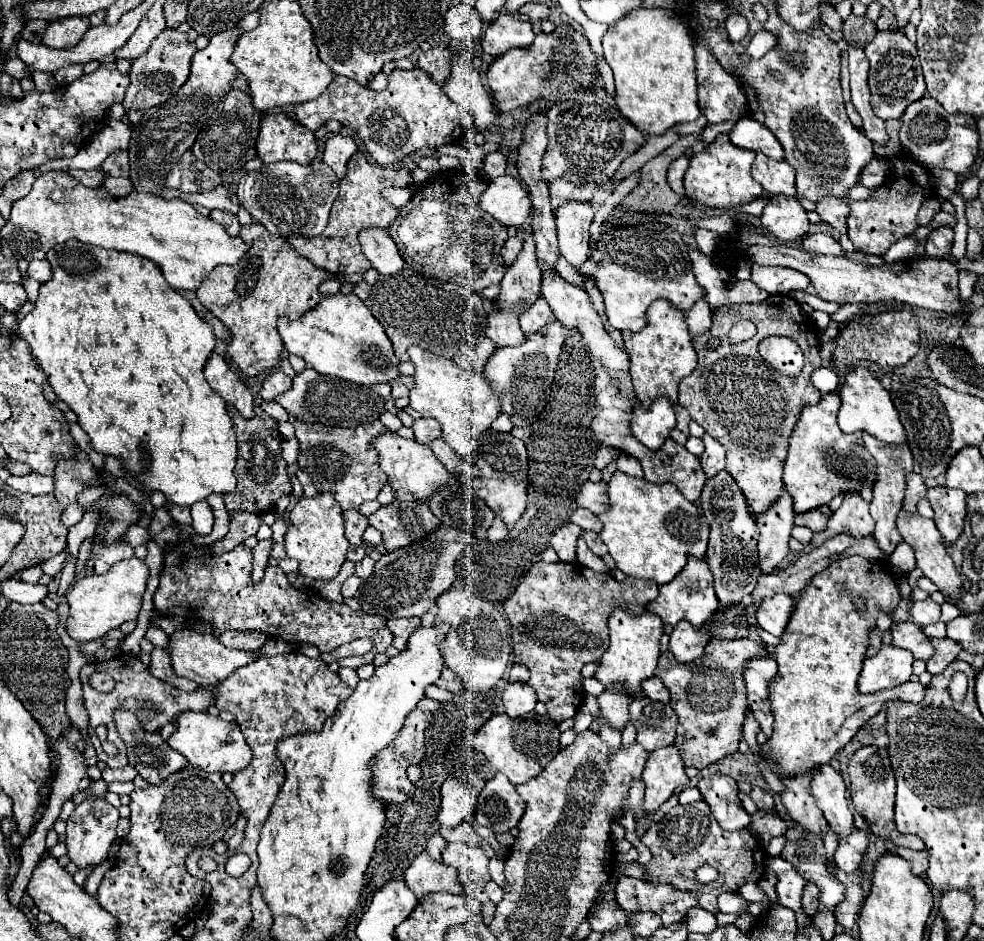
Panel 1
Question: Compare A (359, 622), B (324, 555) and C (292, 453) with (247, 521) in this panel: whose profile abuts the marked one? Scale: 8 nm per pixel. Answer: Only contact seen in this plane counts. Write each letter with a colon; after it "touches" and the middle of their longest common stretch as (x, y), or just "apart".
A: touches (224, 551)
B: apart
C: apart

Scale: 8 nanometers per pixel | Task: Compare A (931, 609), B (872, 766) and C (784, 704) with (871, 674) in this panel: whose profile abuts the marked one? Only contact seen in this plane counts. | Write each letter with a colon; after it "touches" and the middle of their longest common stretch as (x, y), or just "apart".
A: apart
B: apart
C: touches (875, 691)

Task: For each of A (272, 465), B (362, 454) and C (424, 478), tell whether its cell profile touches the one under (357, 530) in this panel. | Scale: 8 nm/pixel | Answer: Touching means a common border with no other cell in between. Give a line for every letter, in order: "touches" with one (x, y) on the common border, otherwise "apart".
A: apart
B: touches (350, 509)
C: apart

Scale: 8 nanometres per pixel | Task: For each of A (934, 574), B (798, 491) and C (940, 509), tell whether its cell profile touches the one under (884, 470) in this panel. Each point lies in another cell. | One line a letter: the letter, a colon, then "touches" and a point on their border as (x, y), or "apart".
A: touches (896, 525)
B: touches (863, 443)
C: apart

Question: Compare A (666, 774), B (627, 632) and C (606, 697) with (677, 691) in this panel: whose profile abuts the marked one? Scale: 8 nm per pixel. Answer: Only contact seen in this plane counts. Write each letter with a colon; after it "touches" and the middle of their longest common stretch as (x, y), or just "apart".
A: touches (681, 753)
B: touches (657, 664)
C: apart

